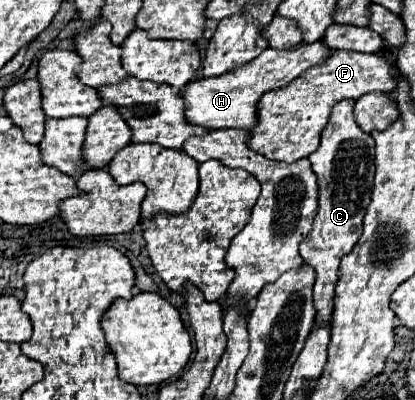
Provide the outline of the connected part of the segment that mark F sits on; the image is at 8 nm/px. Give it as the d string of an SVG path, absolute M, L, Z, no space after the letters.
M333 51L323 65L307 69L287 87L269 91L265 93L265 97L261 97L257 105L259 123L251 131L249 147L265 155L267 159L285 163L309 157L319 147L321 131L329 123L329 113L335 103L343 99L357 101L359 97L373 91L391 93L391 89L395 89L397 83L399 75L395 73L395 63L391 63L383 55Z

